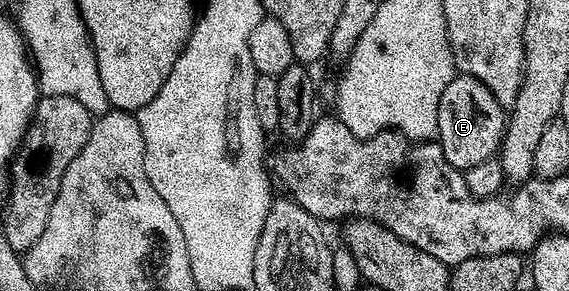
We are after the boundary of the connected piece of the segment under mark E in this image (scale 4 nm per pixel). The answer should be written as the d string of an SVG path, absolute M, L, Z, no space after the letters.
M457 75L441 95L441 103L437 107L437 127L437 143L445 151L445 159L449 159L455 169L466 171L498 154L503 143L505 109L497 103L485 83Z

